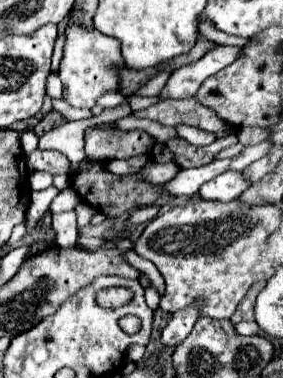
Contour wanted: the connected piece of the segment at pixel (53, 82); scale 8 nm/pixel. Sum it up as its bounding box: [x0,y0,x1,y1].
[46,71,62,97]

